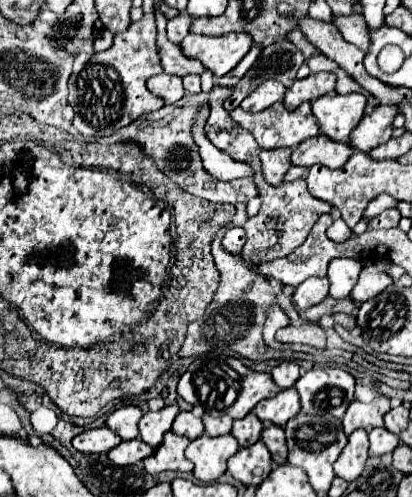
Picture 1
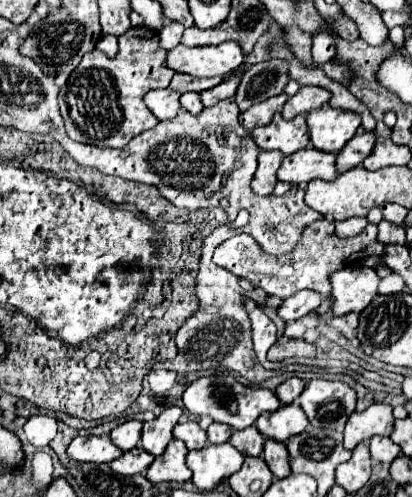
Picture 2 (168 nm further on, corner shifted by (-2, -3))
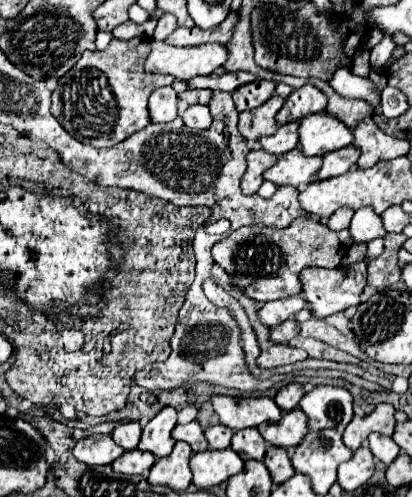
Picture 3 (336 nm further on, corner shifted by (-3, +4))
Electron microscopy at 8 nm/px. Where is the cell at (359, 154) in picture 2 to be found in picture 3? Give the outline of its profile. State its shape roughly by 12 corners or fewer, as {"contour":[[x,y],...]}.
{"contour":[[354,146],[322,156],[314,180],[328,180],[348,172],[360,150]]}

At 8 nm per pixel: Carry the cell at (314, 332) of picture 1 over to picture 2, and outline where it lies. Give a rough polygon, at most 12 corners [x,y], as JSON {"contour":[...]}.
{"contour":[[281,339],[269,349],[269,361],[315,357],[315,343]]}

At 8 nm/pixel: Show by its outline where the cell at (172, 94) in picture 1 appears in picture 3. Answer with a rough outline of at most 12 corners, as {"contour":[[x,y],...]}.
{"contour":[[172,86],[156,88],[148,104],[152,122],[178,116],[178,96]]}

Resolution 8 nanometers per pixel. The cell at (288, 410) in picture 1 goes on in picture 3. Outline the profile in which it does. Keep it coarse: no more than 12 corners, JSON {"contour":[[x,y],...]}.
{"contour":[[300,408],[280,422],[264,422],[258,432],[270,446],[294,448],[308,434]]}

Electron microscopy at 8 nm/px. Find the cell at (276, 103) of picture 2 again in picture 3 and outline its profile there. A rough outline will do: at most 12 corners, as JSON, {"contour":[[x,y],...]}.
{"contour":[[272,96],[256,110],[240,114],[246,140],[276,132],[276,112],[284,100]]}

